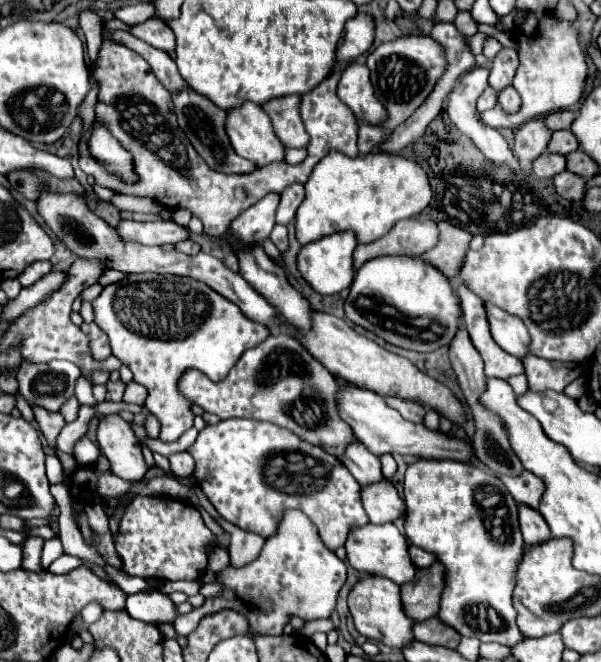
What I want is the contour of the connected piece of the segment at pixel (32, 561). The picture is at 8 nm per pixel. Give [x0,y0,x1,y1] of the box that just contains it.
[22,536,44,572]

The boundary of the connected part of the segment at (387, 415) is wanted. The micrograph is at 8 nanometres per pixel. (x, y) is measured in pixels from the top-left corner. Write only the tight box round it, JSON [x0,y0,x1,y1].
[338,384,474,462]

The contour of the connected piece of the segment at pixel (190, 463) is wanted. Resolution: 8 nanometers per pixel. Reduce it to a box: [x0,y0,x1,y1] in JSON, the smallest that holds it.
[170,452,194,478]

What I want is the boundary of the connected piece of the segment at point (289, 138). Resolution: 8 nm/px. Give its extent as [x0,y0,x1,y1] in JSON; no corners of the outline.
[264,96,308,148]

